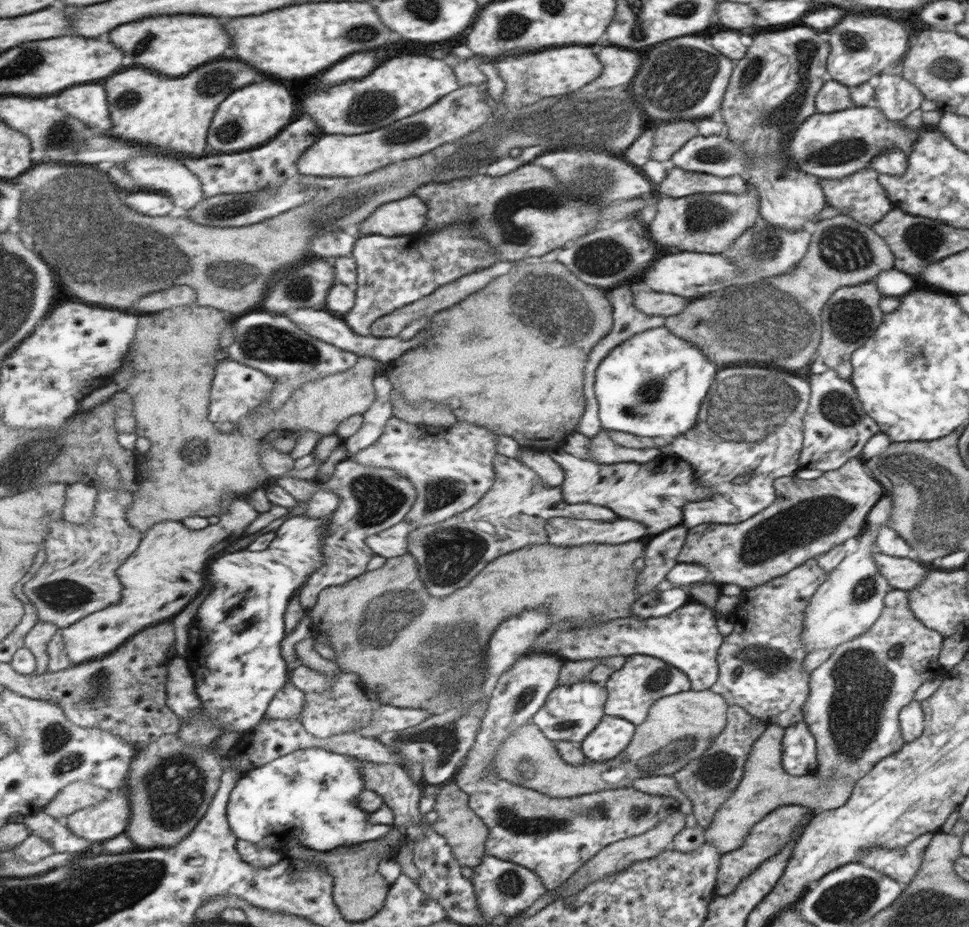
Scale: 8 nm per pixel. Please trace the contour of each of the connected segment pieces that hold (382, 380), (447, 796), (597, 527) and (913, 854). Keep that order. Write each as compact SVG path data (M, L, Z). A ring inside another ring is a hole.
M386 373L384 375L375 375L373 385L375 386L376 400L360 417L361 426L357 433L347 439L345 443L350 458L355 458L357 452L368 448L374 441L378 440L388 419L393 416L392 381L386 376Z
M454 779L440 786L434 811L438 813L438 818L431 826L447 839L455 853L455 857L459 859L459 863L472 868L479 865L485 856L485 844L486 839L490 836L490 830L484 824L484 821L469 807L468 794Z
M560 518L551 519L547 525L549 544L554 546L578 546L578 544L624 544L646 536L644 524L636 520L598 522L594 520Z
M935 833L921 834L916 840L906 845L903 849L885 849L882 847L870 847L859 863L869 866L892 880L908 885L918 874L918 868L922 864L924 851Z

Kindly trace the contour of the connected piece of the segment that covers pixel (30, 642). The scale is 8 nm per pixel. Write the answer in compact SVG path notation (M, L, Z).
M40 621L27 636L27 647L32 649L36 658L39 661L39 669L34 673L34 676L43 675L49 672L51 663L51 654L49 646L52 639L62 630L53 622Z

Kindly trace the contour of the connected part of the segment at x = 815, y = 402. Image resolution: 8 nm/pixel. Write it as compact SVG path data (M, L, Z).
M828 369L821 374L810 374L811 404L803 418L803 447L799 463L802 468L823 472L841 469L854 456L858 456L864 444L878 432L879 423L869 415L850 379Z

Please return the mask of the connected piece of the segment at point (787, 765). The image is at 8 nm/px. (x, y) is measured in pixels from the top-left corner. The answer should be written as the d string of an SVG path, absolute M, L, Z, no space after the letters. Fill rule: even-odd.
M806 721L785 728L781 765L792 776L813 774L818 768L817 746Z

